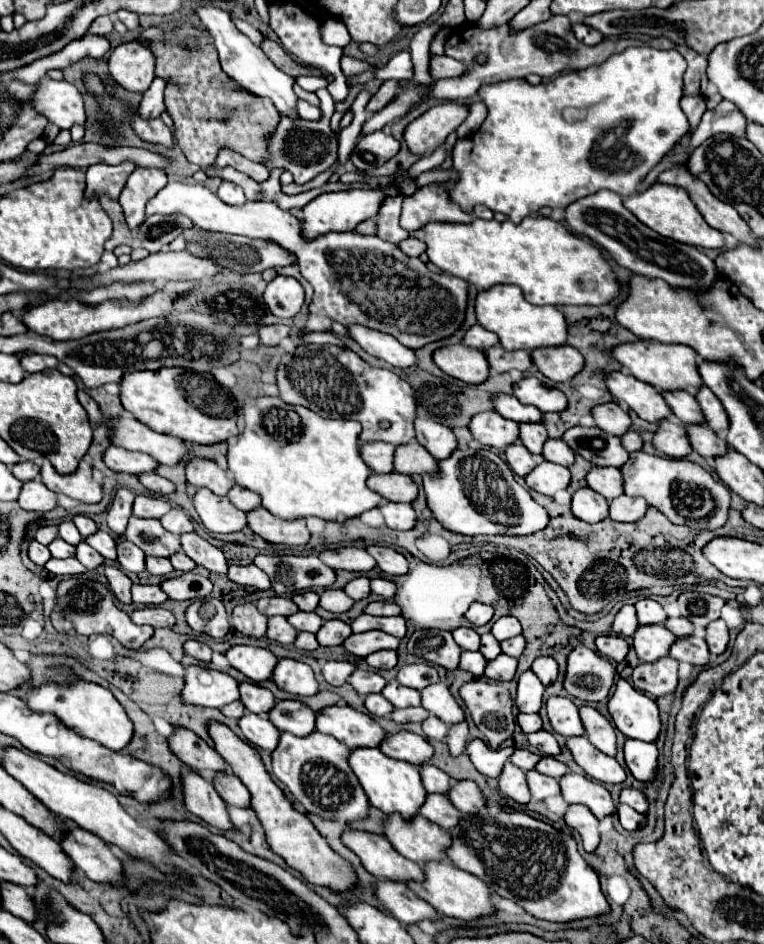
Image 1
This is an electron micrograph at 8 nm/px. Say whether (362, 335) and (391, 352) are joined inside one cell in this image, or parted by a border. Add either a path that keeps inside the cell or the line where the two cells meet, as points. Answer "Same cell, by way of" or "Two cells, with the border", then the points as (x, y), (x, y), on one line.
Same cell, by way of (377, 344)

